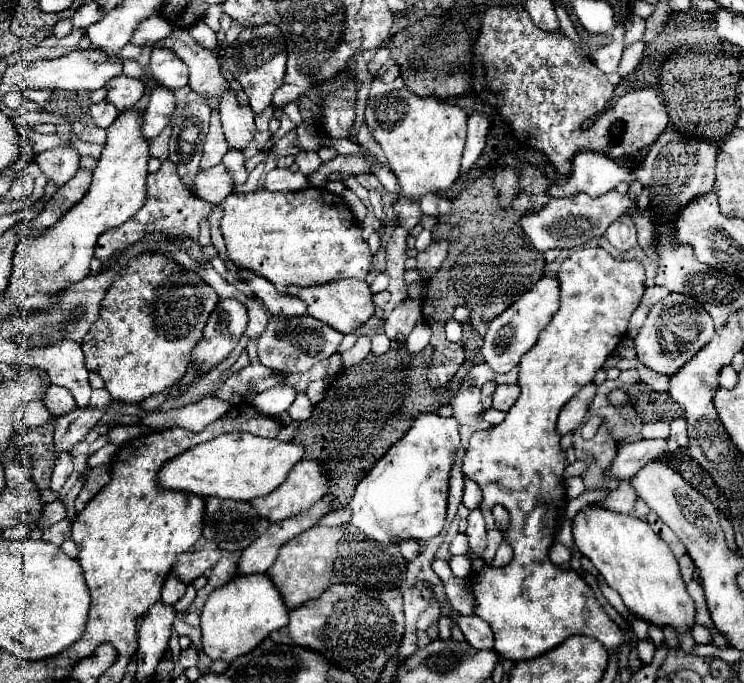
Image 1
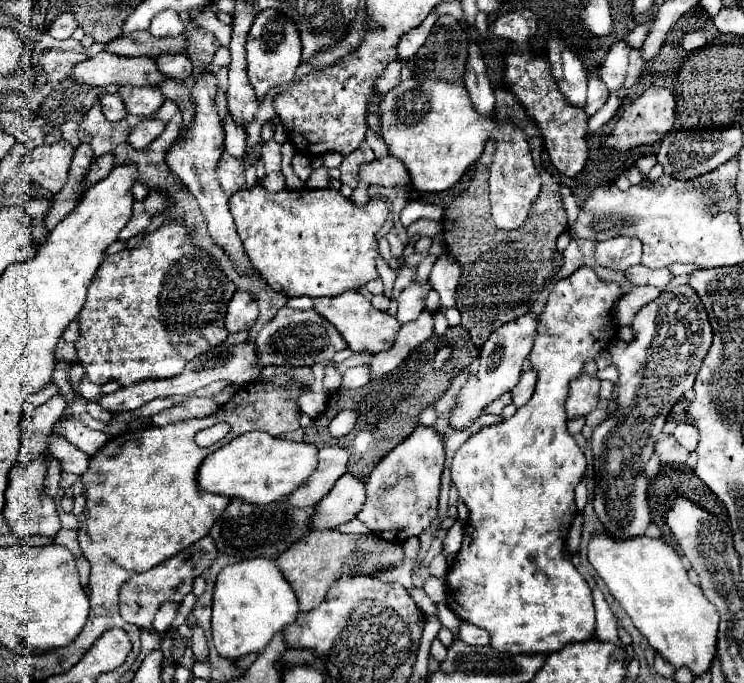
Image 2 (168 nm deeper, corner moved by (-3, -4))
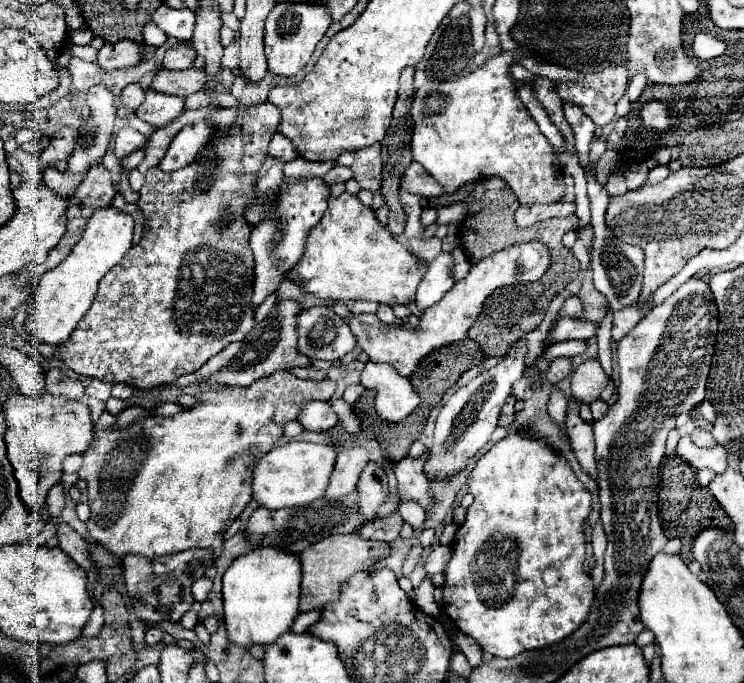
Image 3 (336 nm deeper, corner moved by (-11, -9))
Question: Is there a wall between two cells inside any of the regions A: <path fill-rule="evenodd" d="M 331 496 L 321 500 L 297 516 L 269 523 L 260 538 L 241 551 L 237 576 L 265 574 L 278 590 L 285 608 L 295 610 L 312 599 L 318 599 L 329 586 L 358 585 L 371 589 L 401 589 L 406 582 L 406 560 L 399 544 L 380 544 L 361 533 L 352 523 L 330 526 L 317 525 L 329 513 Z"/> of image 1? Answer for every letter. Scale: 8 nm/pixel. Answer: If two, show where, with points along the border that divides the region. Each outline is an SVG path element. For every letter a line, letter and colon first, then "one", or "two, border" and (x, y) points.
A: two, border (316, 525), (314, 524), (286, 541), (279, 548), (275, 560), (269, 566), (267, 572)

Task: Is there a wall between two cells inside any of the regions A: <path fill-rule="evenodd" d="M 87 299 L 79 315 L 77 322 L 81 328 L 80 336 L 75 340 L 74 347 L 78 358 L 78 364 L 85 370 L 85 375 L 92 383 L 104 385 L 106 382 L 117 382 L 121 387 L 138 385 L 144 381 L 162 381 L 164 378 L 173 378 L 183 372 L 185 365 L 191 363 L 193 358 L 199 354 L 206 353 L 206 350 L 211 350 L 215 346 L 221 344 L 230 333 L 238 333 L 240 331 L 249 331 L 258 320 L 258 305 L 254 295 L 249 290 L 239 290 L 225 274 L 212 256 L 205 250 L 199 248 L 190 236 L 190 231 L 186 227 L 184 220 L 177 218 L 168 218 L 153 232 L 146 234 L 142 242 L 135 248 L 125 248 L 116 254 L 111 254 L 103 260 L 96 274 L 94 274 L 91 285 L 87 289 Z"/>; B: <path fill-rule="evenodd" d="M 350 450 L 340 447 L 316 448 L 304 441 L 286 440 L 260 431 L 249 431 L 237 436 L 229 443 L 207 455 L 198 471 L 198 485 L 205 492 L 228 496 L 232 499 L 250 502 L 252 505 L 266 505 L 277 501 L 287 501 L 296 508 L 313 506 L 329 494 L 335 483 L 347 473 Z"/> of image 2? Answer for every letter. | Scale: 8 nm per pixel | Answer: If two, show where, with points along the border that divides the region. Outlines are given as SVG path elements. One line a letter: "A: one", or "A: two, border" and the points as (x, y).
A: two, border (238, 289), (227, 302), (224, 318), (225, 327), (230, 332)
B: two, border (319, 449), (317, 452), (317, 464), (313, 471), (301, 485), (282, 499)

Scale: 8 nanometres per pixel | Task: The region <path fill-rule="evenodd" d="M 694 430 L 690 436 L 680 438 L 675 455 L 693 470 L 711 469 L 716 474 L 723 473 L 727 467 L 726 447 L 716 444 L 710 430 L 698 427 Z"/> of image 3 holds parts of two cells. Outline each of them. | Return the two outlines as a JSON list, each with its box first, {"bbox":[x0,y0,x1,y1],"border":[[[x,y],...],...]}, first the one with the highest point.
[{"bbox":[690,428,716,448],"border":[[[698,428],[694,429],[695,431],[692,432],[690,438],[693,441],[693,444],[699,448],[712,448],[716,447],[716,441],[713,439],[710,430],[705,430],[705,428]]]},{"bbox":[675,436,726,474],"border":[[[683,436],[678,442],[675,455],[680,460],[685,460],[693,470],[711,469],[716,474],[726,470],[726,447],[716,444],[716,447],[712,448],[699,448],[693,444],[690,436]]]}]

